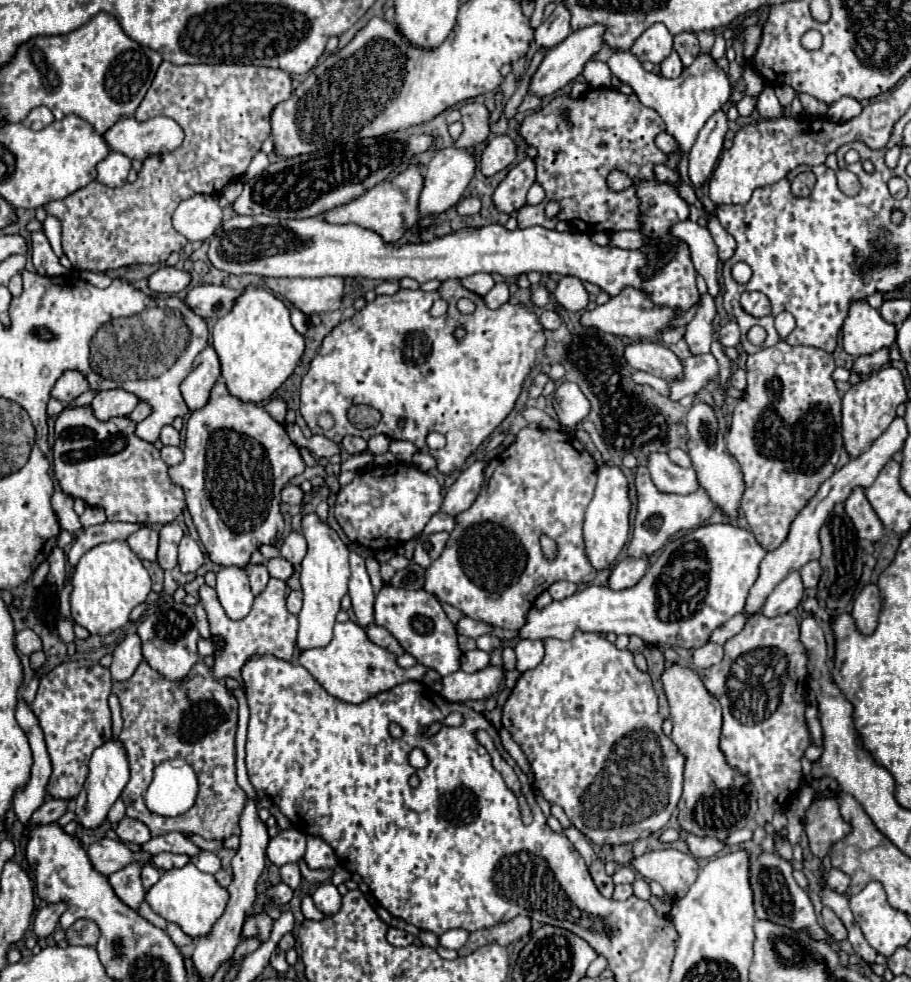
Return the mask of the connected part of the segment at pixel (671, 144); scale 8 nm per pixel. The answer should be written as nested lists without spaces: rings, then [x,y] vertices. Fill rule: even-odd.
[[[660,133],[660,135],[656,137],[656,147],[658,147],[660,151],[664,151],[664,153],[678,153],[678,143],[676,143],[674,137],[668,135],[668,133]]]

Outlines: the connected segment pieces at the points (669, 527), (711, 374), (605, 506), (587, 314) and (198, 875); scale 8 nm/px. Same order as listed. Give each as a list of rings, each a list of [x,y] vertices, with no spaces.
[[[638,467],[638,471],[636,471],[636,489],[638,489],[638,515],[634,521],[634,535],[628,545],[630,557],[648,557],[648,555],[656,553],[660,547],[664,547],[664,543],[674,533],[706,523],[716,507],[704,489],[698,489],[696,493],[690,493],[690,495],[660,493],[654,487],[646,467]]]
[[[712,353],[706,355],[690,355],[682,361],[682,377],[676,381],[670,381],[670,401],[680,401],[686,395],[698,393],[702,387],[706,387],[706,383],[710,379],[714,379],[718,375],[718,363],[714,359]]]
[[[600,465],[598,467],[598,483],[594,499],[590,501],[586,509],[586,521],[584,521],[584,543],[586,553],[590,557],[590,563],[600,571],[612,565],[622,551],[624,543],[628,541],[630,531],[630,497],[628,497],[628,479],[624,471],[618,465]]]
[[[624,289],[620,295],[612,297],[608,303],[598,305],[592,311],[584,311],[580,317],[580,325],[596,327],[596,329],[600,329],[604,333],[612,333],[616,337],[652,339],[666,325],[686,325],[690,321],[690,317],[694,317],[694,309],[690,309],[690,313],[686,313],[686,317],[682,317],[682,321],[678,321],[678,317],[674,317],[674,313],[670,313],[670,309],[658,309],[644,293],[638,293],[638,289]]]
[[[188,863],[180,869],[170,869],[166,871],[158,885],[154,885],[152,889],[146,891],[146,901],[150,903],[150,907],[162,915],[166,921],[172,921],[176,925],[182,927],[182,931],[186,935],[190,935],[192,939],[200,939],[200,937],[208,937],[214,923],[220,919],[220,915],[226,909],[226,903],[230,899],[228,889],[224,889],[214,875],[210,873],[202,873],[200,869],[196,869],[194,863]]]

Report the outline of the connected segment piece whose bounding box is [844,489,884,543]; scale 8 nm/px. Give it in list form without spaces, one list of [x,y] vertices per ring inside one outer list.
[[[854,489],[854,493],[850,493],[850,497],[846,499],[844,505],[846,505],[846,513],[852,519],[860,539],[866,539],[866,541],[872,541],[872,543],[882,541],[884,525],[878,519],[878,515],[874,513],[874,509],[868,503],[862,489]]]

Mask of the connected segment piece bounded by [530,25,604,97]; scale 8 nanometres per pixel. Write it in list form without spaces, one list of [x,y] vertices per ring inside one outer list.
[[[590,25],[590,27],[586,27],[586,29],[572,31],[560,45],[556,45],[554,49],[550,49],[550,51],[544,55],[544,59],[542,59],[540,67],[536,69],[536,73],[532,75],[530,93],[536,95],[536,97],[554,95],[554,93],[560,91],[566,83],[574,81],[574,79],[582,73],[586,61],[590,61],[590,57],[602,47],[602,33],[604,33],[602,25]]]

